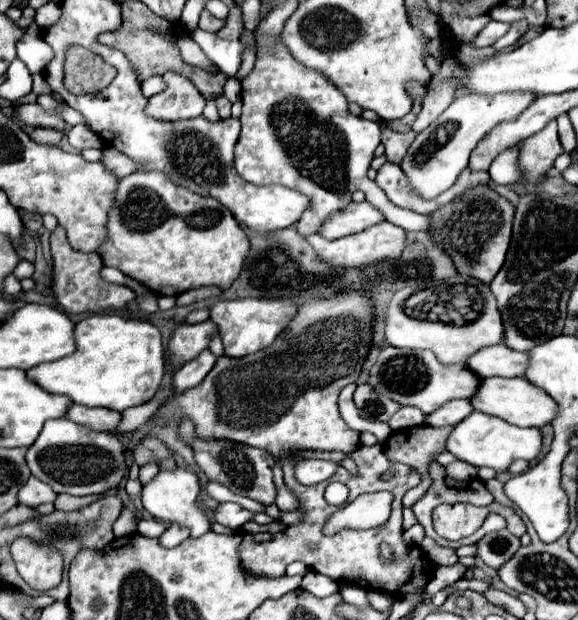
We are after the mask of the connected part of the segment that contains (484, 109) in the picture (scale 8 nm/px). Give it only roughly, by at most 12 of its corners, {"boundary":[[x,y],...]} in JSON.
{"boundary":[[533,92],[463,94],[401,160],[413,192],[431,200],[467,168],[497,124]]}

